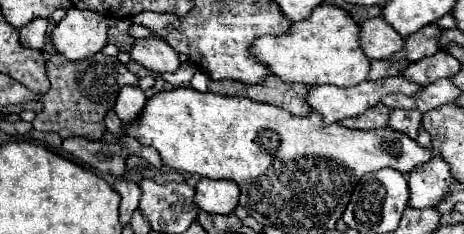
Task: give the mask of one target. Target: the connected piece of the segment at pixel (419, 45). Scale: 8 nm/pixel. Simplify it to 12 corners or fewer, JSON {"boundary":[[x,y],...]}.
{"boundary":[[428,25],[404,39],[390,61],[420,61],[438,53],[440,27]]}

